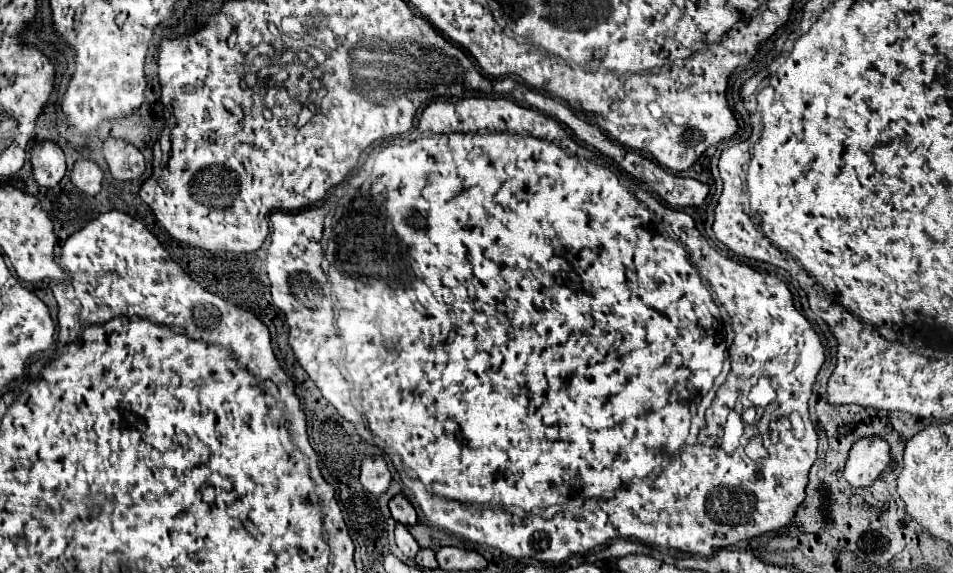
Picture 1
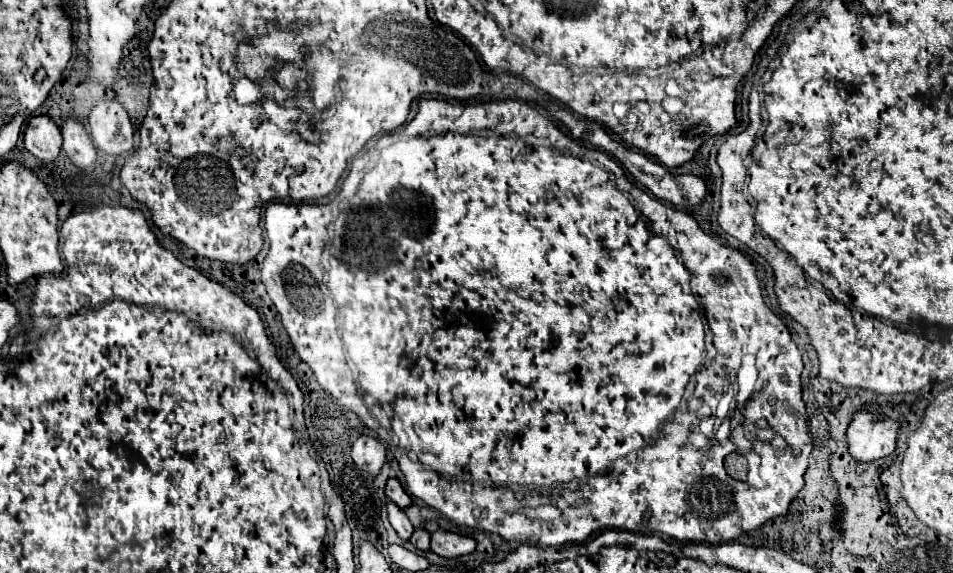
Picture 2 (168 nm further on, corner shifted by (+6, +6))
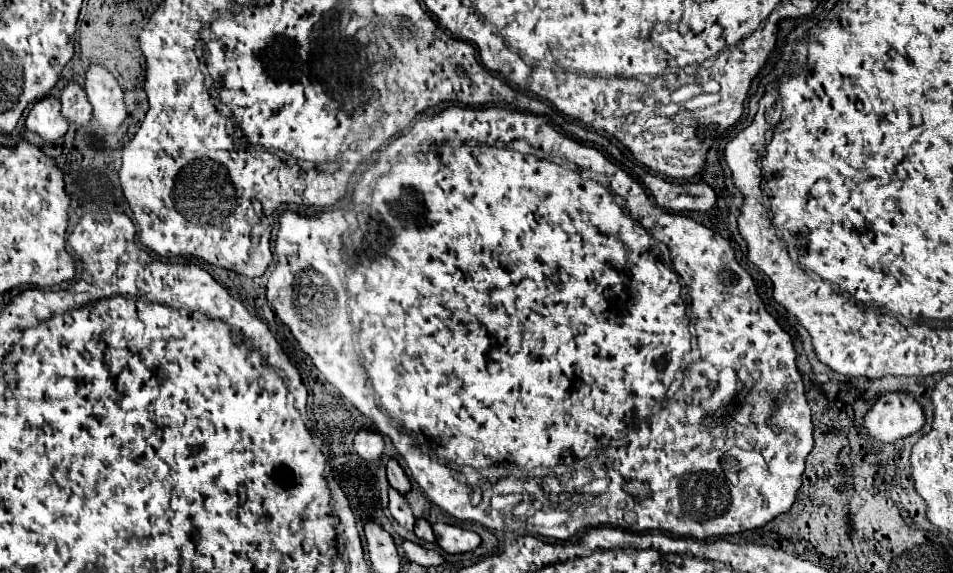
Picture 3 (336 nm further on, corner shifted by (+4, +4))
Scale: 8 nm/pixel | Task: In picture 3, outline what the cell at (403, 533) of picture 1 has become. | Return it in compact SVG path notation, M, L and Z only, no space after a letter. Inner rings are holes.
M390 488L390 514L392 514L392 518L394 518L402 528L406 528L408 532L412 532L416 518L414 518L414 514L412 514L406 498L404 498L400 492L392 490L392 488Z

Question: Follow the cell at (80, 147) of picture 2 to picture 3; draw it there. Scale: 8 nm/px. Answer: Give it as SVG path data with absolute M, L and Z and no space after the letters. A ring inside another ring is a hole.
M66 84L62 92L62 116L72 122L86 128L92 118L92 106L86 98L86 92L78 84Z

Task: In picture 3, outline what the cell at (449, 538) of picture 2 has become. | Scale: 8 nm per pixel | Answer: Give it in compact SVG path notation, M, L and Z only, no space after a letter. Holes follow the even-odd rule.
M434 524L434 534L436 534L436 544L448 552L448 554L462 554L476 550L480 546L480 536L476 532L452 526L452 524Z

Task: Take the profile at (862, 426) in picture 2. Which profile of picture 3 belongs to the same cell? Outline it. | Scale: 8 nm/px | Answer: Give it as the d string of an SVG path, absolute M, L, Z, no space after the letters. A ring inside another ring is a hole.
M892 392L878 398L864 418L864 428L870 438L892 444L900 438L916 434L924 426L922 406L904 392Z

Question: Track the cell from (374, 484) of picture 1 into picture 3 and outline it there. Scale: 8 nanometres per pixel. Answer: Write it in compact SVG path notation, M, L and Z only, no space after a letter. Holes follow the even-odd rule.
M360 430L354 438L354 450L362 460L376 462L384 452L384 438L372 430Z

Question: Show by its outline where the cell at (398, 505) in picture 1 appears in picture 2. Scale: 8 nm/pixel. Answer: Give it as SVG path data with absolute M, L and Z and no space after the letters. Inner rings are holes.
M388 478L386 482L386 496L396 502L400 508L408 508L412 504L412 498L404 492L402 484L398 482L398 478Z

